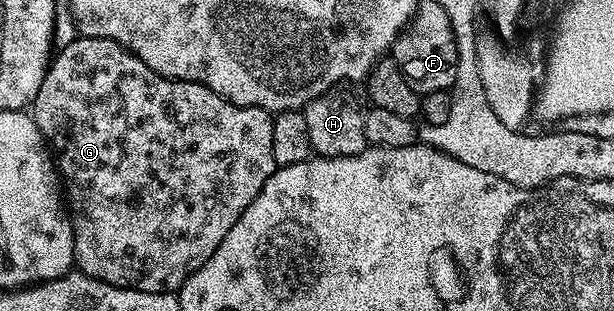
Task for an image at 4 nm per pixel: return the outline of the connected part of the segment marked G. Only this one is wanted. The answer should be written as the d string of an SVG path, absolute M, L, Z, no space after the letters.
M79 37L71 41L67 47L61 48L53 56L46 69L46 76L36 93L32 104L32 114L40 129L42 138L52 148L57 170L64 180L64 199L68 204L68 218L74 226L74 261L77 270L83 275L104 281L113 287L127 287L133 291L164 294L181 292L184 281L216 249L220 249L220 241L228 237L228 229L240 221L240 213L252 205L252 201L264 189L264 181L272 177L276 169L272 157L272 125L274 115L259 107L241 107L222 99L212 89L199 83L186 83L182 79L169 79L144 65L140 57L136 57L127 47L121 47L111 39L88 39Z

